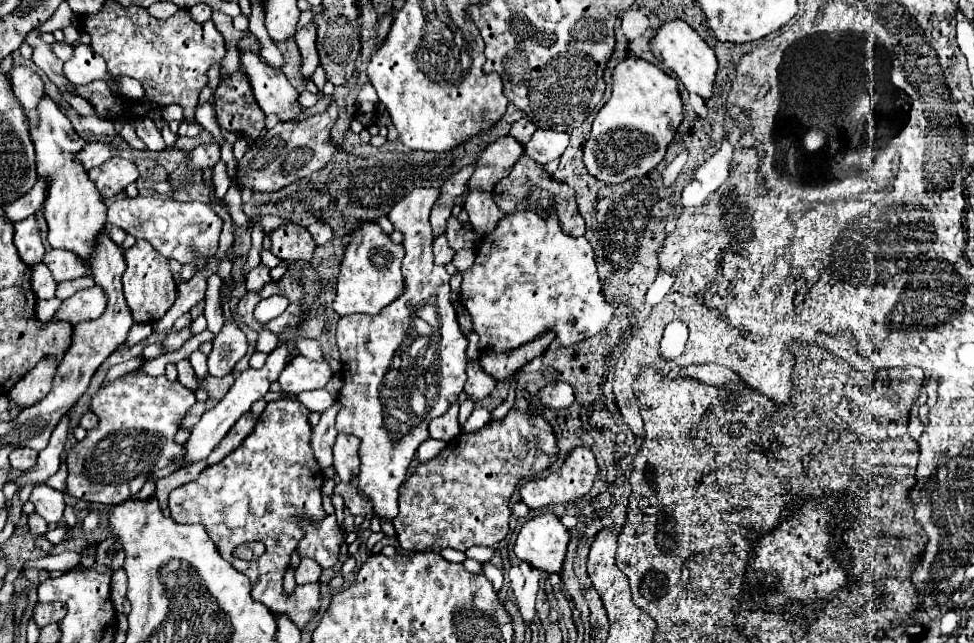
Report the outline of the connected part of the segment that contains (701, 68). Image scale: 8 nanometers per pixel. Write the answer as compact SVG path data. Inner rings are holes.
M679 19L663 21L659 25L659 29L655 29L655 35L651 37L649 49L653 51L655 57L659 57L663 61L665 67L669 67L679 77L679 81L685 85L685 89L689 93L693 91L693 93L701 95L703 99L711 97L715 71L717 71L717 59L715 59L715 53L707 47L707 43L703 43L703 39L691 29L691 25L687 25L685 21L679 21Z

